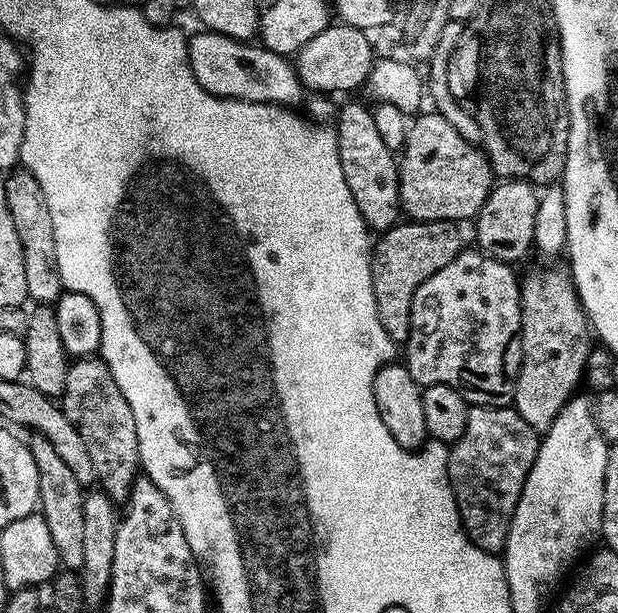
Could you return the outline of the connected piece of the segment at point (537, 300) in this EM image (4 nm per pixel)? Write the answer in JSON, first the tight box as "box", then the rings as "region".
{"box":[513,270,593,432],"region":[[[535,270],[521,282],[523,296],[523,363],[519,365],[519,375],[515,381],[515,400],[513,409],[529,424],[529,428],[546,432],[557,412],[576,393],[579,381],[583,378],[583,369],[591,358],[591,342],[593,331],[583,305],[579,302],[579,293],[575,291],[575,283],[571,275],[563,270]]]}

